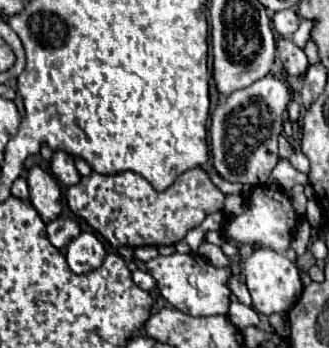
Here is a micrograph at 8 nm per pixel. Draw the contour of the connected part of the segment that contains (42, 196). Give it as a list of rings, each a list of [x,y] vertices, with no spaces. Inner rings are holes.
[[[41,167],[29,169],[27,175],[29,183],[29,195],[31,195],[31,205],[37,209],[39,217],[49,223],[61,213],[61,191],[53,175],[43,171]]]

